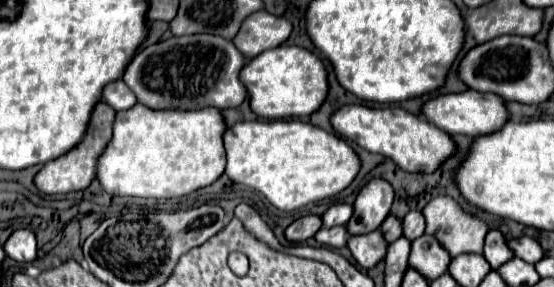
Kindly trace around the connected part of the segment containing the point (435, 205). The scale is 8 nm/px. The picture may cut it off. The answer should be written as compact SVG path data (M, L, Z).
M437 196L437 198L433 198L423 208L423 214L425 214L425 220L427 220L425 234L435 236L445 246L445 250L451 256L469 254L469 252L475 252L475 254L483 252L483 240L485 240L485 234L489 232L489 224L485 220L475 218L473 214L465 212L461 208L461 204L457 200L453 200L451 196Z

